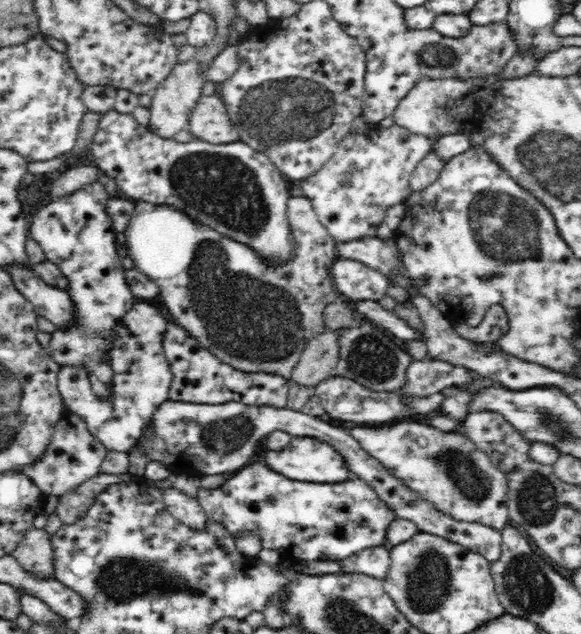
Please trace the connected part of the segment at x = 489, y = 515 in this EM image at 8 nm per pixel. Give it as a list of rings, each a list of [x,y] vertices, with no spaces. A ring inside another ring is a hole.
[[[406,421],[382,428],[354,428],[350,434],[372,458],[416,491],[420,499],[431,502],[435,510],[452,519],[482,523],[500,532],[510,523],[506,475],[468,437]]]

